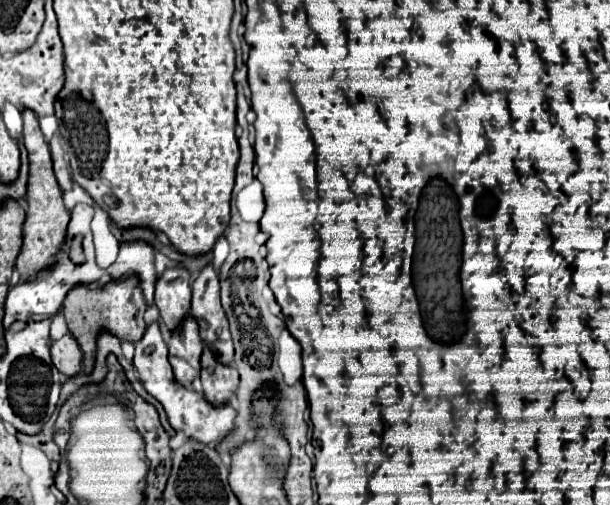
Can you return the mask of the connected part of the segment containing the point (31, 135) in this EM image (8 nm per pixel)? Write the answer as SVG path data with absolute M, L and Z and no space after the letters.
M28 109L22 113L22 117L24 117L24 145L30 157L30 179L28 179L28 193L26 193L28 215L24 221L24 243L16 261L16 269L20 273L20 281L30 281L40 273L40 269L52 267L56 263L56 253L62 249L66 239L66 225L70 221L70 215L64 209L62 191L52 171L50 149L48 149L48 143L44 141L38 119Z

